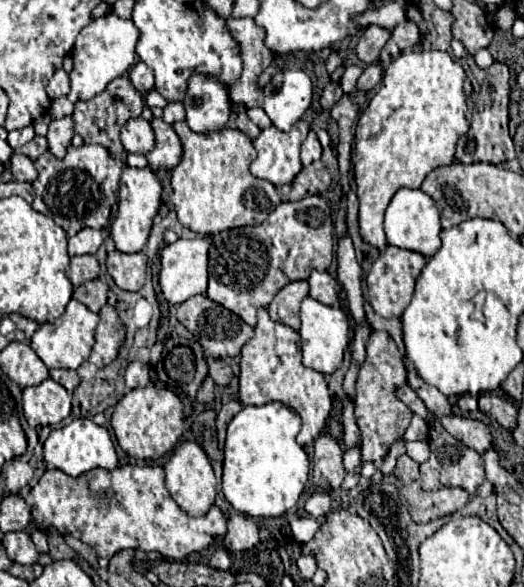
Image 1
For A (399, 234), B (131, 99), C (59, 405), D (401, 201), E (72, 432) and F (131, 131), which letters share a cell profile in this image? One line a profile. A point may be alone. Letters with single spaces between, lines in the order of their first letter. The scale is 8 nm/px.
A D
B
C
E
F

